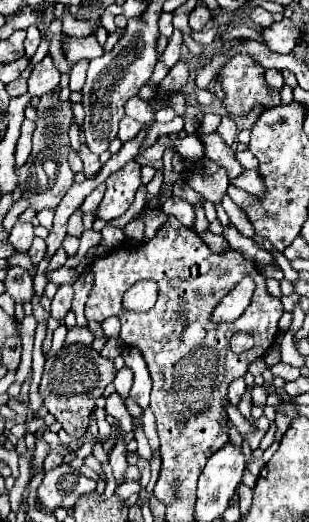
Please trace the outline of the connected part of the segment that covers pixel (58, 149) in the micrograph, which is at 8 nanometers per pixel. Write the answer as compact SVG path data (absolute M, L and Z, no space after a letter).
M51 91L39 97L37 121L35 121L35 133L33 133L33 153L29 155L27 163L17 169L23 197L31 201L31 207L35 211L41 211L45 207L57 207L61 197L73 185L73 171L67 161L67 153L69 153L67 131L71 125L73 125L71 101L61 101L59 91Z

